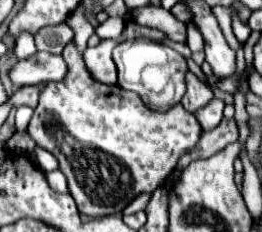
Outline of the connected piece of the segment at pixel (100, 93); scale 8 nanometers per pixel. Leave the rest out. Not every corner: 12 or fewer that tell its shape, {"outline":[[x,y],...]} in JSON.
{"outline":[[75,41],[29,121],[81,213],[121,215],[201,127],[91,79]]}

